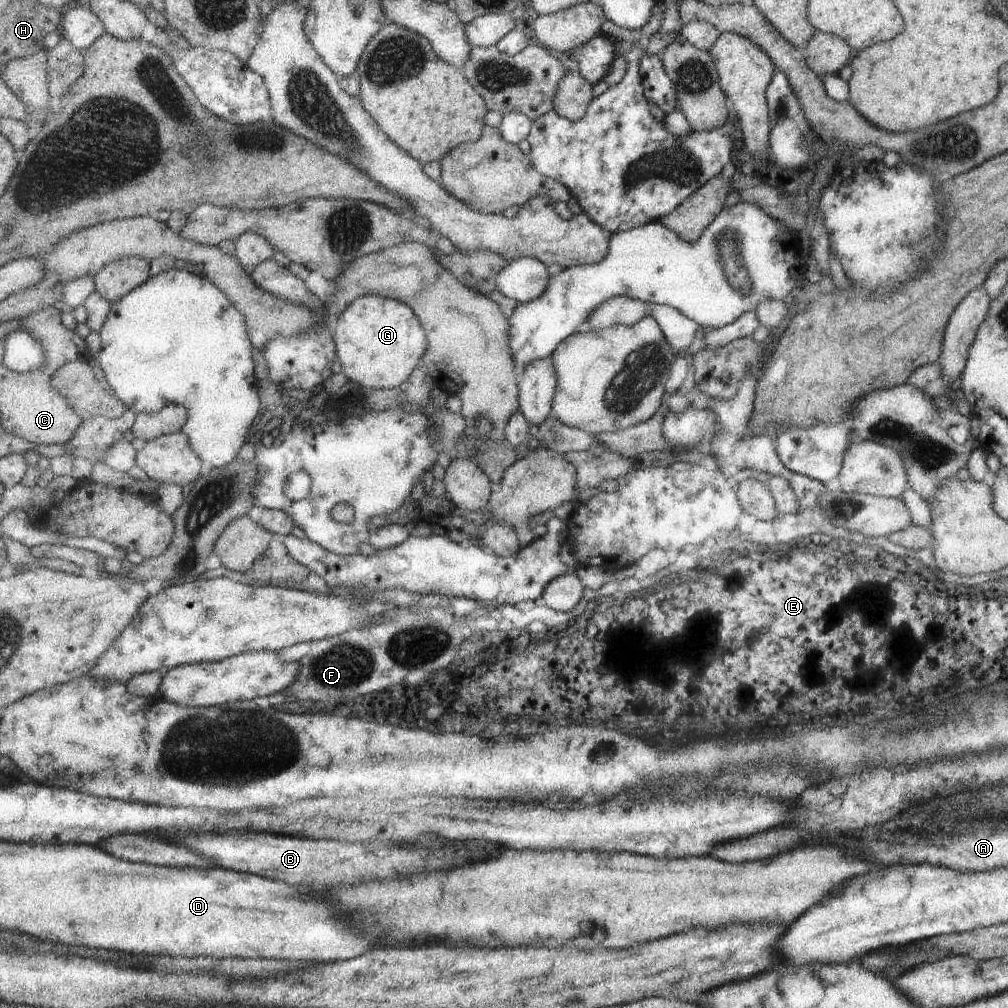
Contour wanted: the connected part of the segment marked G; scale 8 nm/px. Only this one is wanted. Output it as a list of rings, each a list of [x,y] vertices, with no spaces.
[[[362,295],[339,315],[335,321],[334,342],[336,354],[342,365],[342,372],[349,382],[365,388],[399,388],[409,380],[411,372],[418,365],[423,365],[425,354],[429,352],[428,335],[425,334],[424,323],[416,311],[404,302],[380,295]]]

